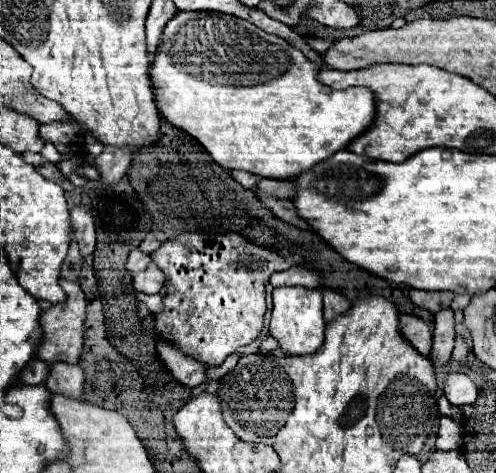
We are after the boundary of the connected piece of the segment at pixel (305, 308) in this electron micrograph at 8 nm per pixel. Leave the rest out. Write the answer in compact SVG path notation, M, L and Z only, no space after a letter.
M280 287L274 289L274 309L270 319L270 335L278 341L280 349L288 355L310 355L324 343L324 317L322 295L318 289L306 287Z

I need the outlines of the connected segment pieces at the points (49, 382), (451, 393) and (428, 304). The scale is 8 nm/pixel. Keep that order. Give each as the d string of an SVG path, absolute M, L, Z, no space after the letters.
M52 363L50 377L44 383L52 393L80 399L84 395L84 371L72 363Z
M448 373L444 387L442 387L444 395L448 397L448 401L456 407L464 407L464 405L472 405L478 399L478 387L474 385L474 381L464 375L464 373Z
M410 289L410 299L414 305L428 309L432 313L442 311L446 307L450 307L454 293L448 291L438 291L438 293L430 293L430 291L420 291L420 289Z

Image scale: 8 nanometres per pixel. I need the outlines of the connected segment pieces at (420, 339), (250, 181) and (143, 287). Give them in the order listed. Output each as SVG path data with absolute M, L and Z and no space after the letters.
M400 315L400 331L418 349L420 355L428 357L432 353L432 325L414 315Z
M232 171L232 177L234 177L240 185L244 185L246 189L254 189L256 183L258 183L258 177L256 177L256 175L244 173L244 171Z
M150 265L148 269L140 271L140 275L134 275L133 277L134 288L148 295L158 294L164 282L165 275L156 265Z

